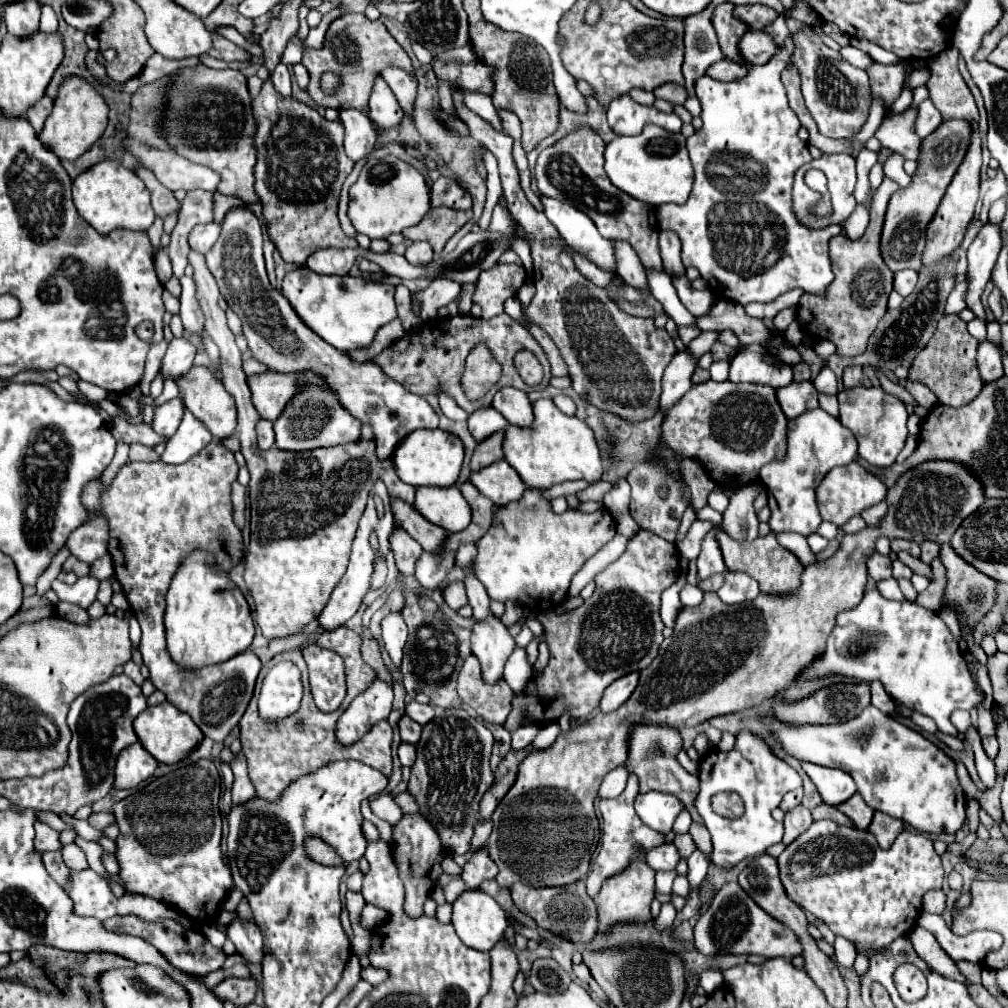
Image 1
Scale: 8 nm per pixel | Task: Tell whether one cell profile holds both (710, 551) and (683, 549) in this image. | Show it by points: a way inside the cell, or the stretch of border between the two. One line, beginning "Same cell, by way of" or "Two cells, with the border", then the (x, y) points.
Two cells, with the border (697, 559), (701, 551), (701, 544), (704, 540), (704, 537), (715, 526)

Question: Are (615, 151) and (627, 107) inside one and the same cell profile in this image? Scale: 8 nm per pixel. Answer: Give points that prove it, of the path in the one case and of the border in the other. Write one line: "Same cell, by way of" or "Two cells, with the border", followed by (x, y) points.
Two cells, with the border (617, 136), (639, 135), (643, 131), (643, 128), (649, 124), (659, 125), (660, 127), (663, 127), (664, 129), (671, 131), (672, 133), (681, 133)

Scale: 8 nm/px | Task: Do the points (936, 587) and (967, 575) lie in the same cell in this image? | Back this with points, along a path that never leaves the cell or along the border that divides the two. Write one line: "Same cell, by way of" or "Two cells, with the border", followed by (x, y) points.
Two cells, with the border (939, 558), (942, 561), (942, 565), (946, 567), (946, 577), (948, 578), (946, 589), (944, 589), (944, 597), (942, 597), (942, 608)

